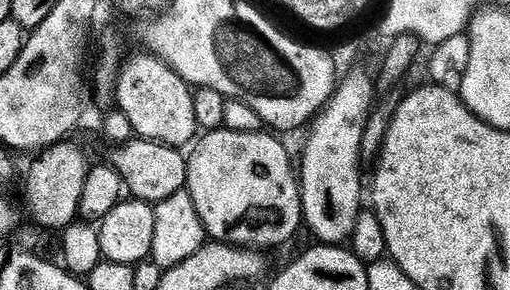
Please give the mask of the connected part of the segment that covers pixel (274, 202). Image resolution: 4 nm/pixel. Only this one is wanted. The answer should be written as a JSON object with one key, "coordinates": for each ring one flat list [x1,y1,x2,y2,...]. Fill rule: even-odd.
{"coordinates":[[210,131,202,134,188,152,187,190,191,201,195,201,195,209,210,240,242,249,262,249,261,247,269,247,272,243,285,243,297,230,302,230,301,185,294,160,293,163,289,160,289,151,277,140,280,138,276,134,265,134,261,131]]}

